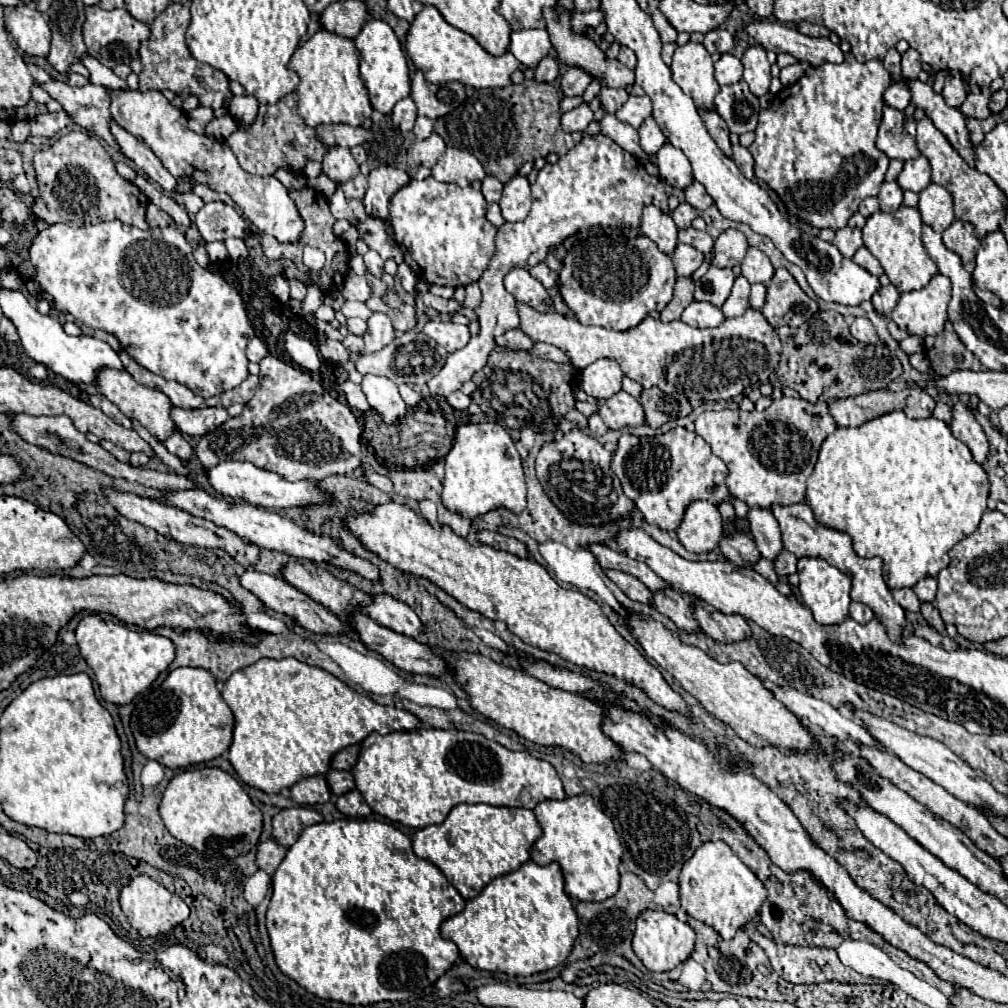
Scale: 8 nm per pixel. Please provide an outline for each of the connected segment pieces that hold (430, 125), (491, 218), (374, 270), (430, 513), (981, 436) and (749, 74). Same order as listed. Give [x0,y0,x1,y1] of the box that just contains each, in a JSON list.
[[414,116,434,140],[486,204,504,228],[364,250,384,278],[420,500,436,526],[950,402,988,464],[744,46,770,96]]

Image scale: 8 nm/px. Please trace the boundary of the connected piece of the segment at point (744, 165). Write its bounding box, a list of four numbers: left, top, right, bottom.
[732,144,754,180]

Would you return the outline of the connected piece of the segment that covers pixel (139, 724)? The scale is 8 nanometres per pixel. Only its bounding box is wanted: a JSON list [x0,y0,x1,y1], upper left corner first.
[130,668,234,770]

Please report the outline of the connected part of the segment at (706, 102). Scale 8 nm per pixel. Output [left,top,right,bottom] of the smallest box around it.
[670,42,720,110]

